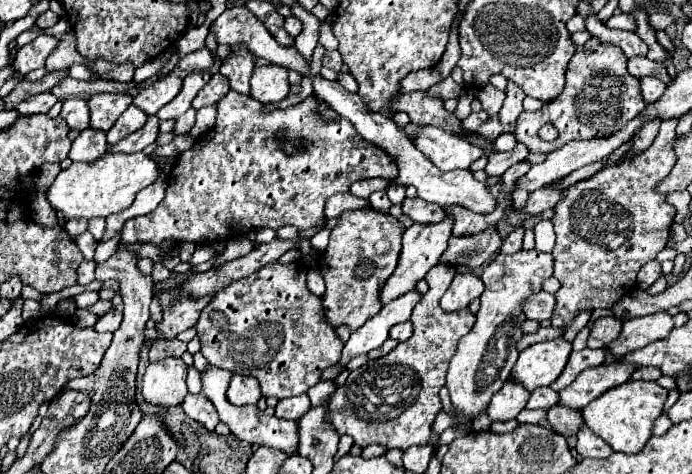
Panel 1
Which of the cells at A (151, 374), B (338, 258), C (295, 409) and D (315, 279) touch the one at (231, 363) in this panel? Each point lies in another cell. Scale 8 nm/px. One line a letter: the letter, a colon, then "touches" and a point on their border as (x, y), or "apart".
A: apart
B: touches (323, 315)
C: touches (292, 395)
D: touches (307, 287)

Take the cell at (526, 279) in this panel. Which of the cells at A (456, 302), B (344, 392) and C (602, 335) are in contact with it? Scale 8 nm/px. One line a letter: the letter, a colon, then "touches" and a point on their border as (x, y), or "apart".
A: touches (483, 285)
B: touches (456, 349)
C: apart

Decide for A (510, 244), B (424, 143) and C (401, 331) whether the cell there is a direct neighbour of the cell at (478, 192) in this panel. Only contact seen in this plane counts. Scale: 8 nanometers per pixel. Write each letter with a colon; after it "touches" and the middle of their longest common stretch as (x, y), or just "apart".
A: apart
B: touches (433, 163)
C: apart

